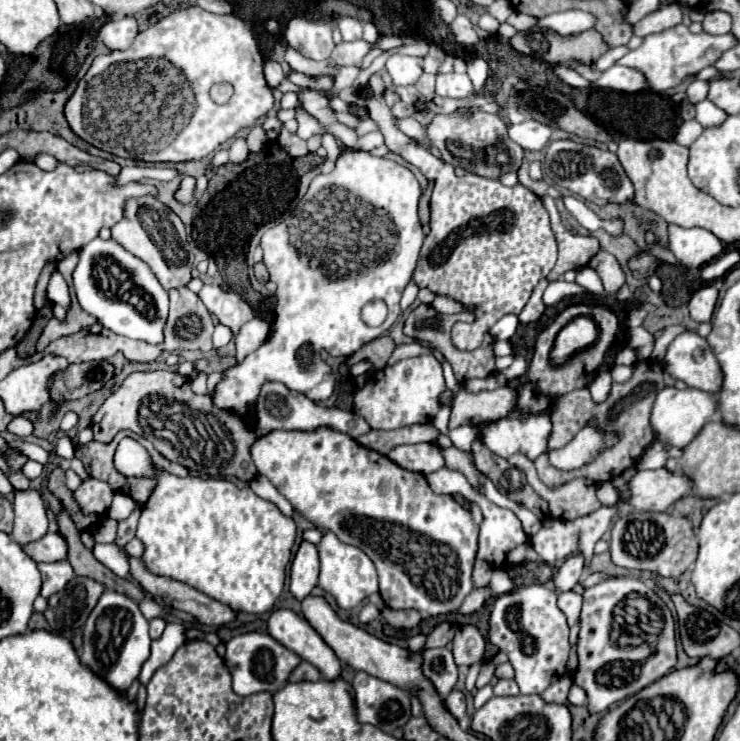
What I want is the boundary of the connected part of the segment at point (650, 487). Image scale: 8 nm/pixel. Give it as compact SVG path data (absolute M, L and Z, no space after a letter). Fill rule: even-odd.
M665 466L657 470L639 470L631 480L627 502L637 510L665 512L677 500L693 490L693 480L681 472L669 472Z

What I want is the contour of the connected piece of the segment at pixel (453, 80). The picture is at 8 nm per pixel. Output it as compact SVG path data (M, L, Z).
M437 74L435 94L445 98L467 98L473 94L473 84L467 74Z

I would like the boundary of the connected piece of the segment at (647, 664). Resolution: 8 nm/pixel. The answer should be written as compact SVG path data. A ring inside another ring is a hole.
M613 578L605 580L593 588L587 588L583 592L583 608L579 618L579 642L577 642L577 656L579 656L579 668L575 672L575 684L579 684L587 692L587 710L591 714L607 712L613 704L637 694L645 686L653 684L661 676L665 676L671 668L677 664L677 644L675 644L675 622L665 606L665 602L639 578ZM629 592L637 592L651 602L655 602L665 620L665 628L659 634L659 640L655 644L641 644L637 648L625 646L619 648L617 642L609 638L611 634L611 614L619 600L623 600Z

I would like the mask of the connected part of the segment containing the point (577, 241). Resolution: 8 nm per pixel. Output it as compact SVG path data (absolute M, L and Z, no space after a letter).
M543 196L543 204L549 212L551 228L555 232L555 240L559 246L559 258L547 276L547 282L553 282L559 276L563 276L567 270L583 268L589 262L589 258L599 250L599 242L589 236L573 236L569 228L565 228L565 224L561 222L559 210L551 196Z

